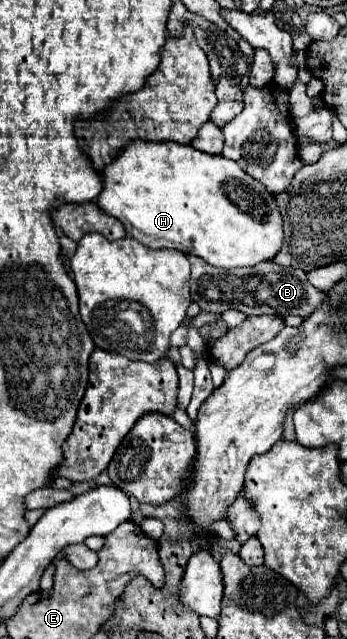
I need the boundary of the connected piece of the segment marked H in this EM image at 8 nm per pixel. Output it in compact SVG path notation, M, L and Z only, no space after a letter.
M145 141L129 143L121 155L117 155L117 161L105 167L103 191L97 201L99 207L117 217L125 225L127 235L139 243L153 249L171 247L187 255L193 253L221 269L253 267L261 261L269 261L283 245L283 219L265 185L241 171L235 161L229 161L223 155L201 153L191 145Z

